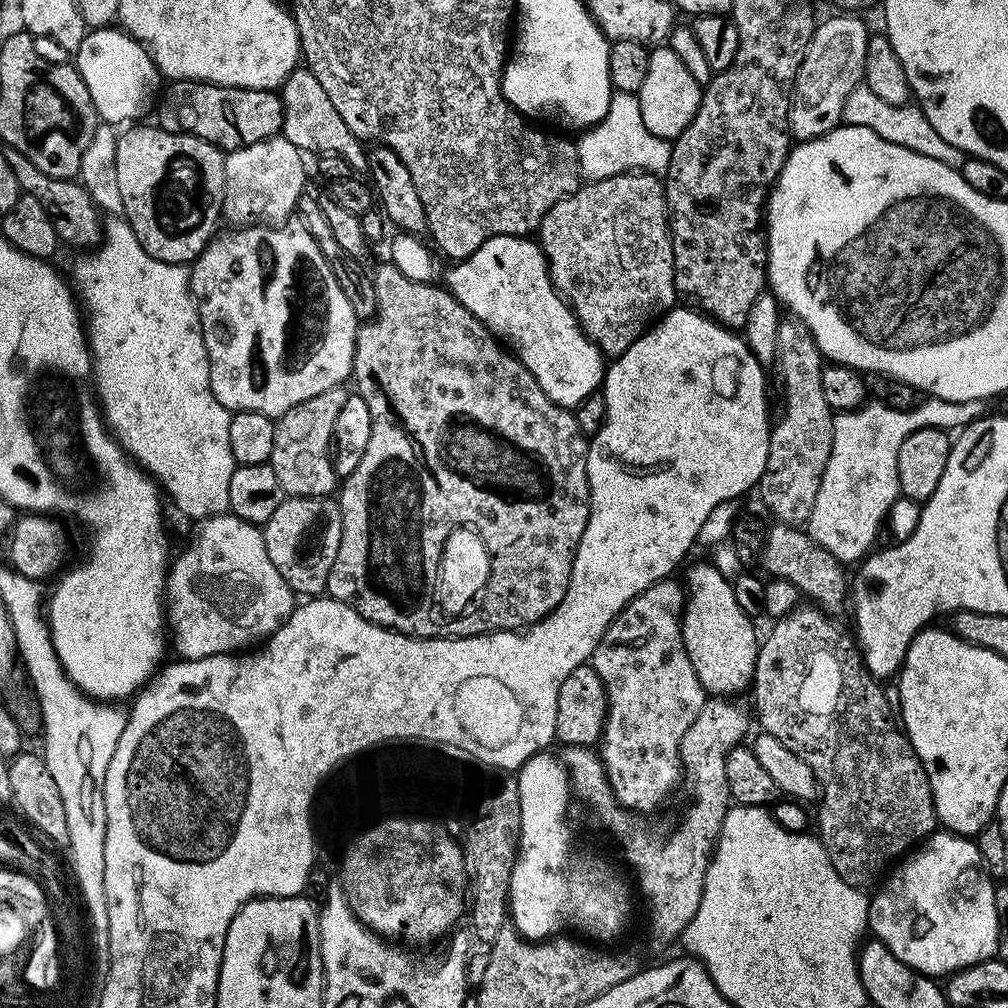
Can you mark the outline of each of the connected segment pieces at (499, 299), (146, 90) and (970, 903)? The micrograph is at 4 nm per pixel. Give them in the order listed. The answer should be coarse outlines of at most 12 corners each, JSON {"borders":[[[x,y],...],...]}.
{"borders":[[[495,236],[448,291],[574,410],[606,357],[535,239]],[[91,29],[74,53],[96,115],[124,126],[162,77],[140,41]],[[936,830],[871,897],[868,927],[924,976],[996,956],[975,839]]]}

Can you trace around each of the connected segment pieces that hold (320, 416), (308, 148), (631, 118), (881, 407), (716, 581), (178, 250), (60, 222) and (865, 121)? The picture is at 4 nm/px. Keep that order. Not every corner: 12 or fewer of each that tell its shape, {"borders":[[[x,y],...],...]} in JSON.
{"borders":[[[322,390],[275,417],[270,463],[285,497],[328,498],[334,422],[349,395]],[[311,67],[278,89],[282,134],[305,154],[368,170],[365,145],[342,122]],[[613,91],[578,140],[585,181],[663,174],[672,145],[646,130],[637,93]],[[985,401],[868,402],[833,419],[814,539],[855,565],[900,495],[914,430],[963,429]],[[712,564],[687,565],[682,642],[716,698],[749,687],[758,636]],[[166,129],[119,133],[123,219],[191,265],[217,235],[225,153]],[[3,151],[21,193],[46,210],[61,245],[95,248],[102,213],[75,179]],[[867,86],[842,120],[957,170],[964,152],[917,105],[890,106]]]}

